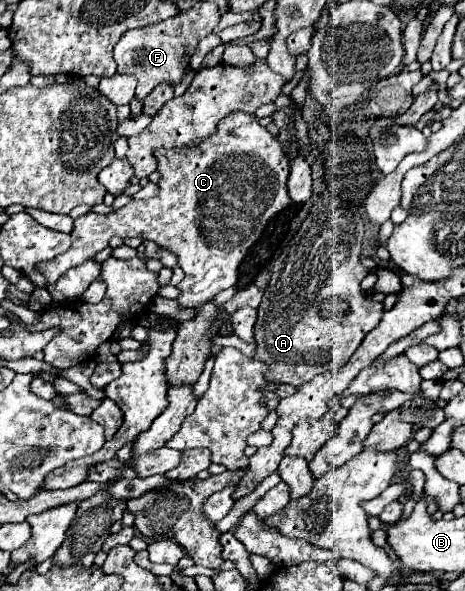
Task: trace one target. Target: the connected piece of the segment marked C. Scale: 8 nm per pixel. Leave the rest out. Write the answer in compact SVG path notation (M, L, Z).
M237 111L237 113L229 115L229 117L225 117L225 119L219 123L219 131L217 131L217 135L213 135L213 137L205 139L201 145L197 145L197 147L185 147L185 149L171 149L171 151L165 151L165 149L163 149L163 151L155 151L155 157L157 157L157 163L159 163L159 173L161 173L161 181L159 181L159 195L155 195L155 197L151 197L151 199L145 199L145 201L137 201L137 199L133 199L133 201L131 201L131 203L127 203L125 207L121 207L121 209L117 209L117 211L113 211L113 213L107 213L107 215L87 213L87 215L77 217L77 219L75 219L75 229L73 229L73 233L71 233L71 247L69 247L63 255L57 255L57 259L51 259L51 263L47 263L47 267L39 267L39 271L43 271L43 275L47 275L47 285L55 285L55 283L57 283L57 279L59 279L61 275L65 275L65 271L67 271L67 269L77 267L77 265L81 265L81 263L85 263L85 261L93 259L99 251L107 249L107 247L109 247L109 239L111 239L111 237L121 237L121 239L125 239L125 237L145 237L145 239L149 239L149 241L157 243L159 247L169 247L169 249L171 249L171 253L175 253L175 255L179 257L179 267L185 271L185 279L177 285L177 287L181 289L181 295L179 295L179 299L177 299L177 301L181 303L181 307L195 309L197 305L201 305L201 303L205 303L205 301L213 299L217 293L221 293L223 289L227 289L227 287L231 287L231 285L235 285L235 283L237 283L239 265L241 265L243 257L247 255L247 251L249 251L249 249L251 249L251 247L259 241L259 237L261 237L261 235L263 235L263 231L267 229L269 221L271 221L271 219L273 219L279 211L283 211L283 209L291 203L291 199L289 199L289 195L287 195L289 159L285 157L283 147L279 145L277 137L275 137L275 135L271 135L265 127L261 127L261 125L259 125L259 119L257 119L255 115L249 115L249 113L241 113L241 111Z

